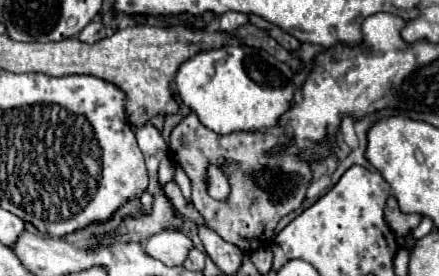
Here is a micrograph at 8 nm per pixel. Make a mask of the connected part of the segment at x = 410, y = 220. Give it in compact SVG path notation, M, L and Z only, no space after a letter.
M393 196L387 200L387 206L385 206L385 222L391 226L391 230L397 236L403 236L403 234L411 232L413 228L417 228L421 220L423 220L421 214L405 214L405 212L401 212L399 206L397 206L397 200Z

